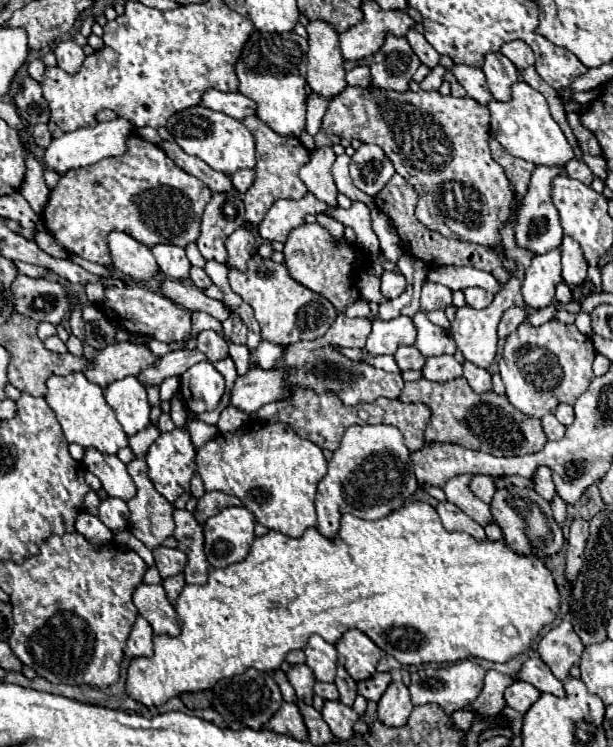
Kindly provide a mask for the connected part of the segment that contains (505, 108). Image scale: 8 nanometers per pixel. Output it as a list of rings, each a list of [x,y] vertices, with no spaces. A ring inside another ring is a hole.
[[[516,82],[512,86],[512,98],[508,102],[492,100],[488,102],[488,110],[492,114],[490,130],[494,138],[516,158],[522,158],[526,162],[544,164],[544,166],[564,166],[570,158],[574,158],[574,150],[568,144],[564,132],[556,124],[556,120],[550,114],[546,98],[528,86],[526,82]]]

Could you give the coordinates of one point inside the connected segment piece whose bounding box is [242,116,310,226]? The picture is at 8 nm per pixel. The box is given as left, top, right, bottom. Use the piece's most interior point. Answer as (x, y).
(279, 158)

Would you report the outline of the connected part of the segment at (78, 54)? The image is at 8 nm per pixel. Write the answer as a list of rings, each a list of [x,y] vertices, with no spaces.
[[[62,40],[62,42],[56,46],[54,54],[56,54],[58,66],[60,66],[62,70],[70,72],[70,74],[78,72],[78,68],[82,66],[82,62],[84,62],[84,58],[86,58],[82,46],[78,46],[74,40]]]

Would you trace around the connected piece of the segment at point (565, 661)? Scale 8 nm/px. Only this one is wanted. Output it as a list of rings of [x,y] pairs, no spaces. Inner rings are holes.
[[[564,618],[558,626],[548,630],[538,644],[538,656],[552,670],[558,680],[566,680],[574,664],[580,662],[584,644],[572,628],[570,618]]]

